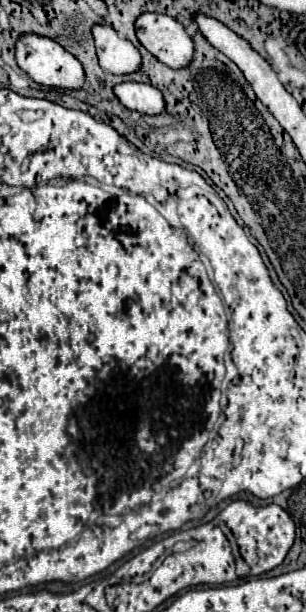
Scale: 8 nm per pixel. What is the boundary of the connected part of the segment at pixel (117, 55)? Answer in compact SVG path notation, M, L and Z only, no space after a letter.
M93 27L99 65L113 75L129 75L141 69L141 53L129 41L119 37L111 27Z

